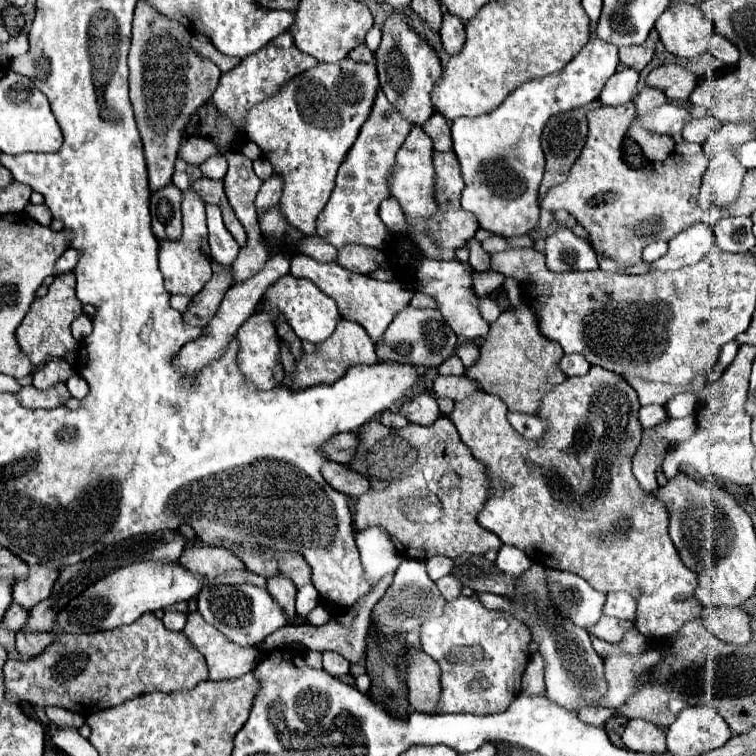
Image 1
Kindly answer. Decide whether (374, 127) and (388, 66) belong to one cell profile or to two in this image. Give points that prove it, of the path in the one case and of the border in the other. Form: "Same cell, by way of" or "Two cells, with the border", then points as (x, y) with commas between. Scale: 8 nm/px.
Two cells, with the border (380, 90), (401, 112), (401, 115), (411, 121), (414, 126)

